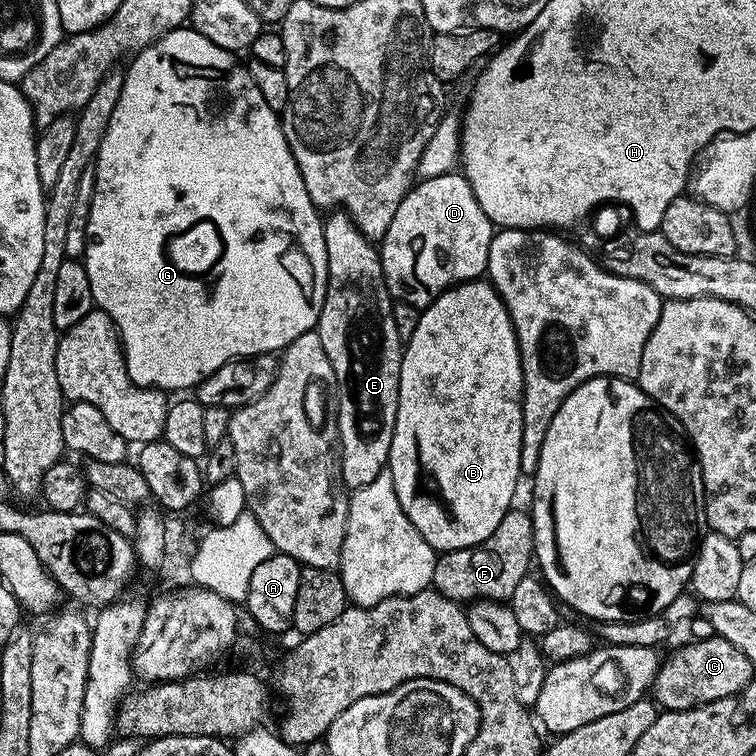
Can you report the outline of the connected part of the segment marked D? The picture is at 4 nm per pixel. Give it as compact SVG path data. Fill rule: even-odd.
M459 171L413 183L390 221L390 230L386 230L384 239L378 244L388 293L393 301L401 304L421 310L429 308L434 298L442 295L447 288L481 279L487 273L493 235L494 226L490 218L486 218L482 206L478 206L478 198L474 198L470 182Z

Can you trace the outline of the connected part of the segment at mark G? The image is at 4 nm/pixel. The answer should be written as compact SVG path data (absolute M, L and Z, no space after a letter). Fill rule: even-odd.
M181 26L168 31L150 46L131 57L132 65L124 72L122 94L118 94L118 106L110 114L110 126L106 126L104 146L98 150L94 164L100 167L99 184L92 189L90 214L82 263L86 278L90 278L90 290L95 307L106 313L120 333L120 347L124 349L124 361L130 378L143 388L158 388L165 394L176 394L179 388L195 389L196 385L214 374L218 366L237 358L260 356L263 352L275 353L276 324L292 327L295 334L310 331L308 324L322 314L322 303L311 308L299 304L291 296L316 296L323 298L328 289L328 255L324 237L324 221L316 204L306 194L306 182L294 162L294 154L286 142L281 117L262 98L254 78L250 78L247 67L239 64L237 53L214 46L210 38L202 38L190 26Z

